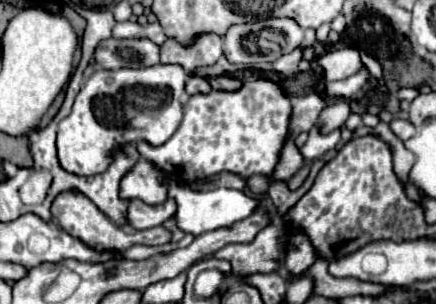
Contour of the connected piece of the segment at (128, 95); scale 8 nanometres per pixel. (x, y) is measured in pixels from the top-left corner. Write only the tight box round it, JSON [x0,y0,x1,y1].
[58,65,186,175]

